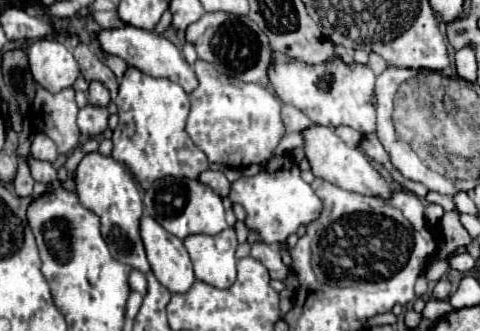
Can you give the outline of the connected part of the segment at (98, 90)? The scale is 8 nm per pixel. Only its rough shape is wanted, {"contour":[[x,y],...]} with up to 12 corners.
{"contour":[[93,81],[87,91],[87,101],[91,105],[107,107],[109,91]]}

